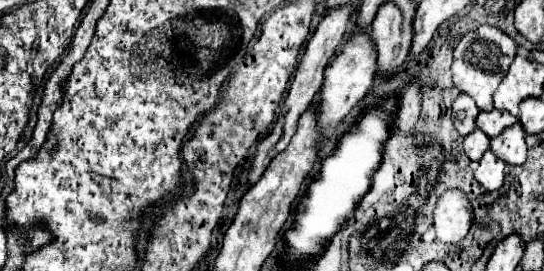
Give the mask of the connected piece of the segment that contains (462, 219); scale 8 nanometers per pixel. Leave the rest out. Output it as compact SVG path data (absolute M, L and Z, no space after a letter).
M448 190L434 208L436 236L444 244L458 244L472 226L472 206L462 190Z

